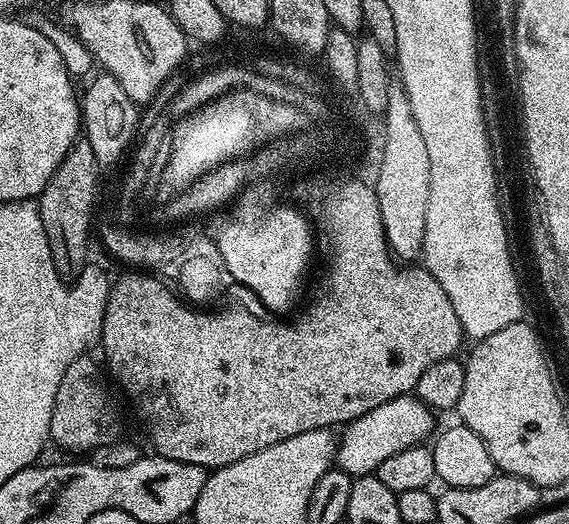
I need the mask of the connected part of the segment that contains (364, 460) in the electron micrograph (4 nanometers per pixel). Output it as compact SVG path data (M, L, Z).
M415 395L390 399L343 426L341 433L344 434L339 434L336 446L335 464L354 479L375 474L378 466L390 459L390 455L398 455L398 451L406 447L421 444L432 429L432 417L433 410Z

